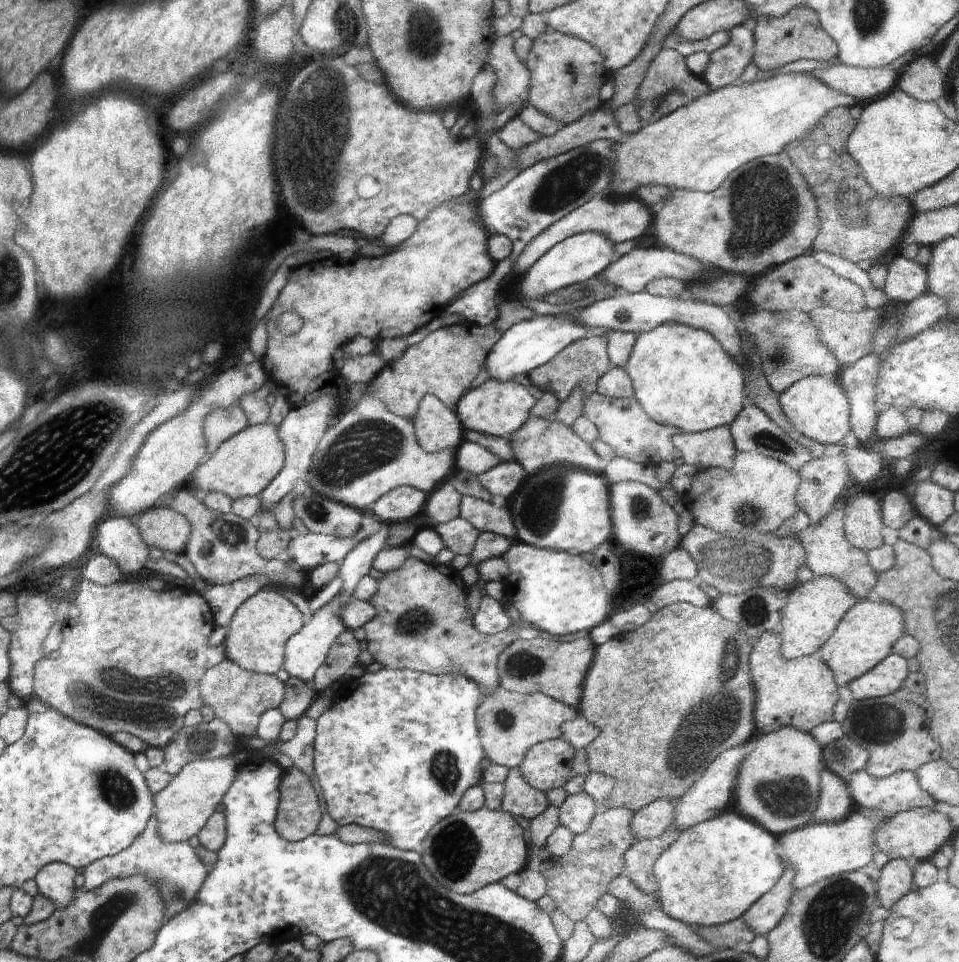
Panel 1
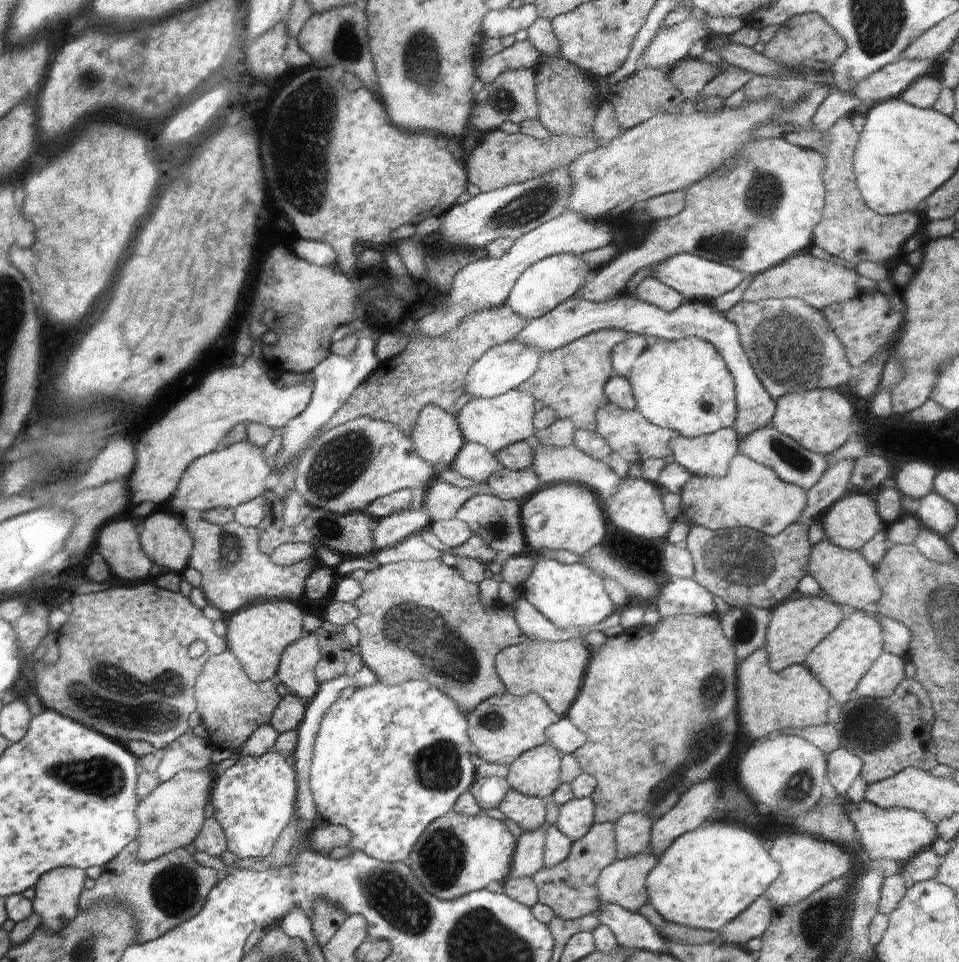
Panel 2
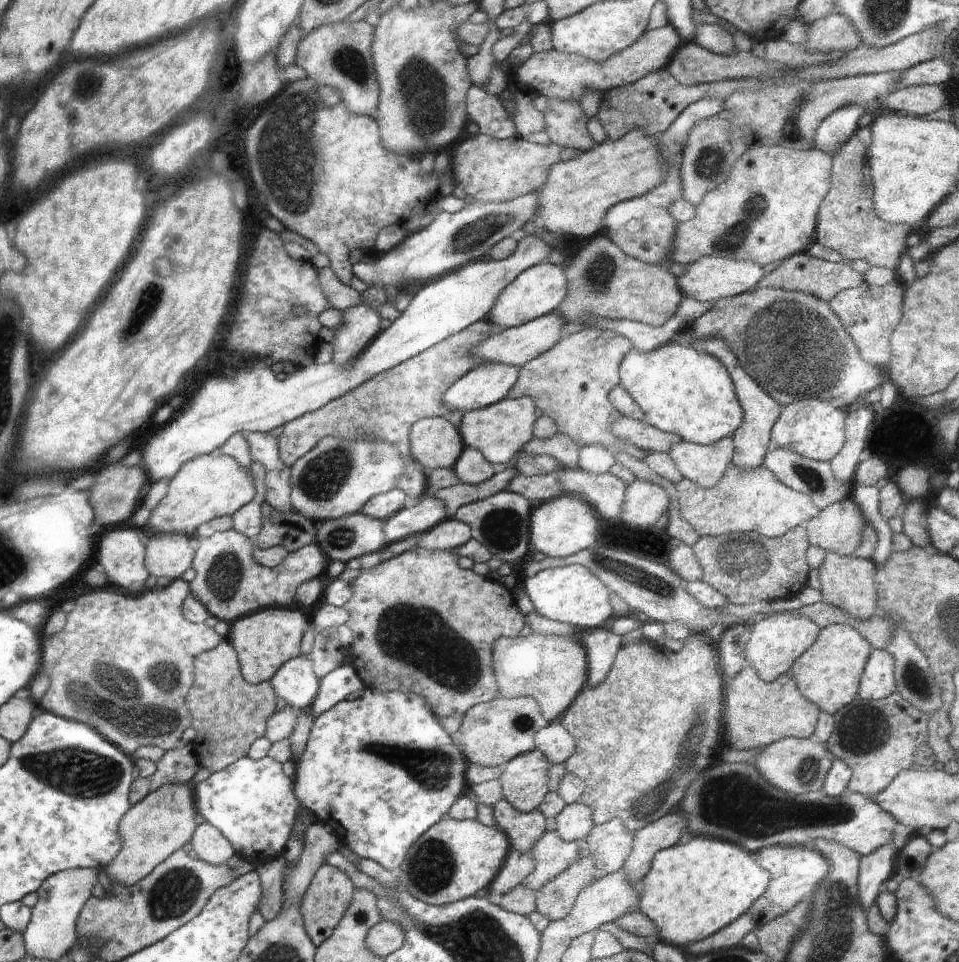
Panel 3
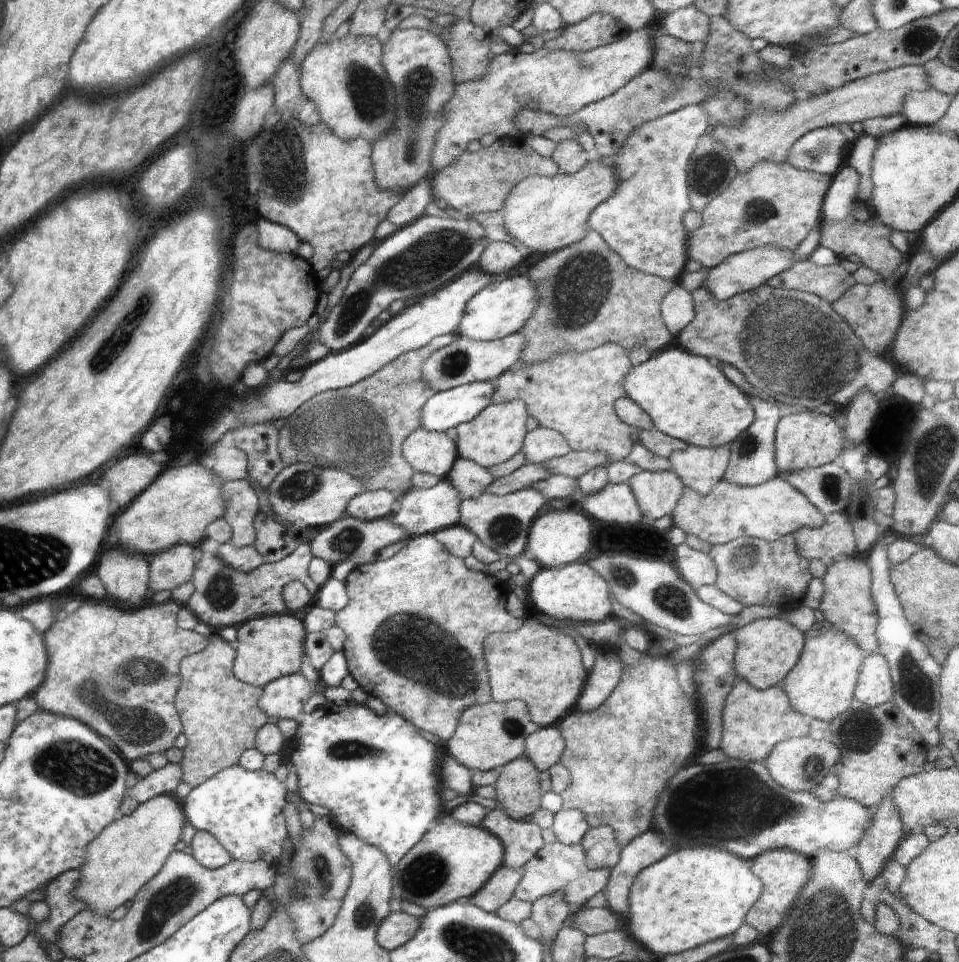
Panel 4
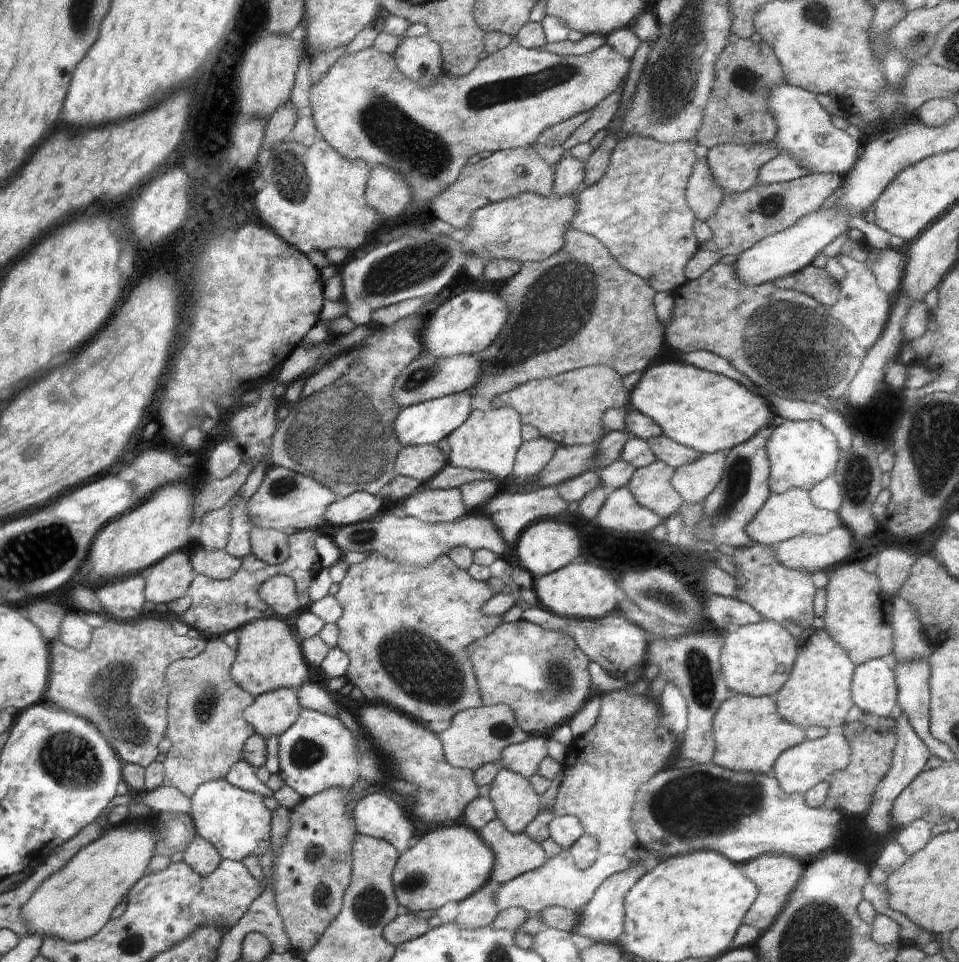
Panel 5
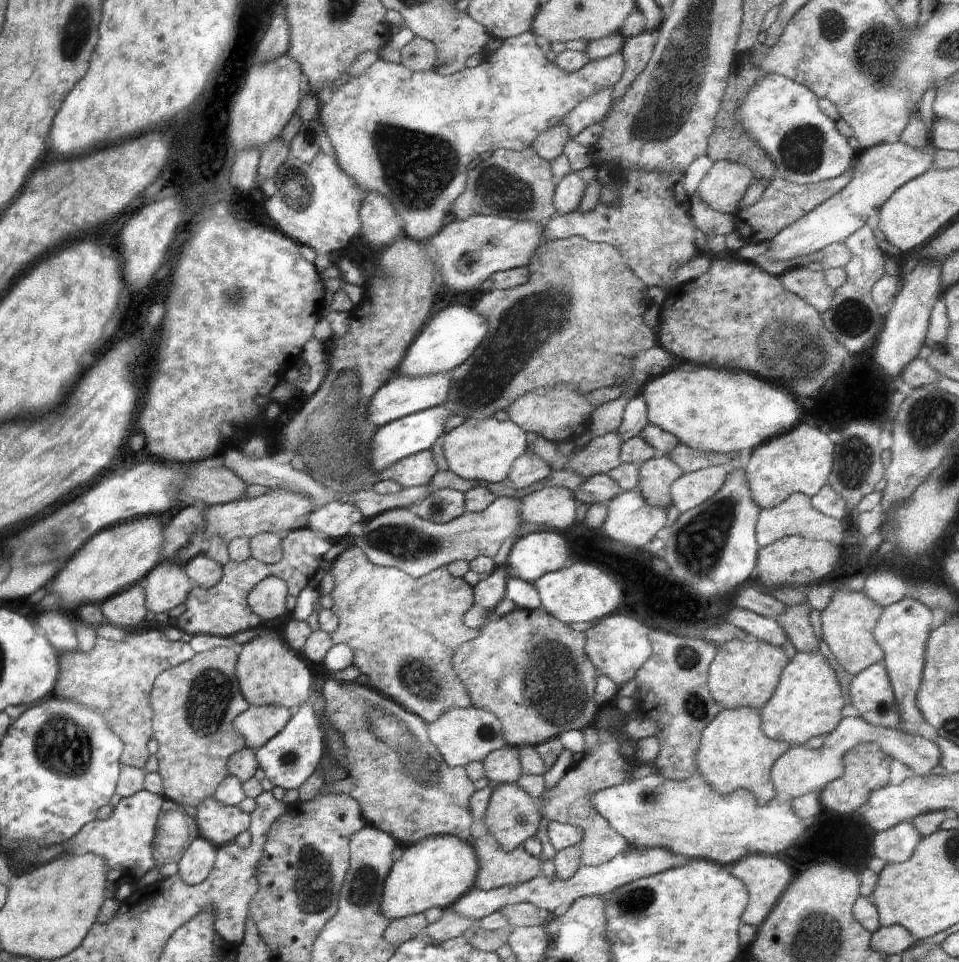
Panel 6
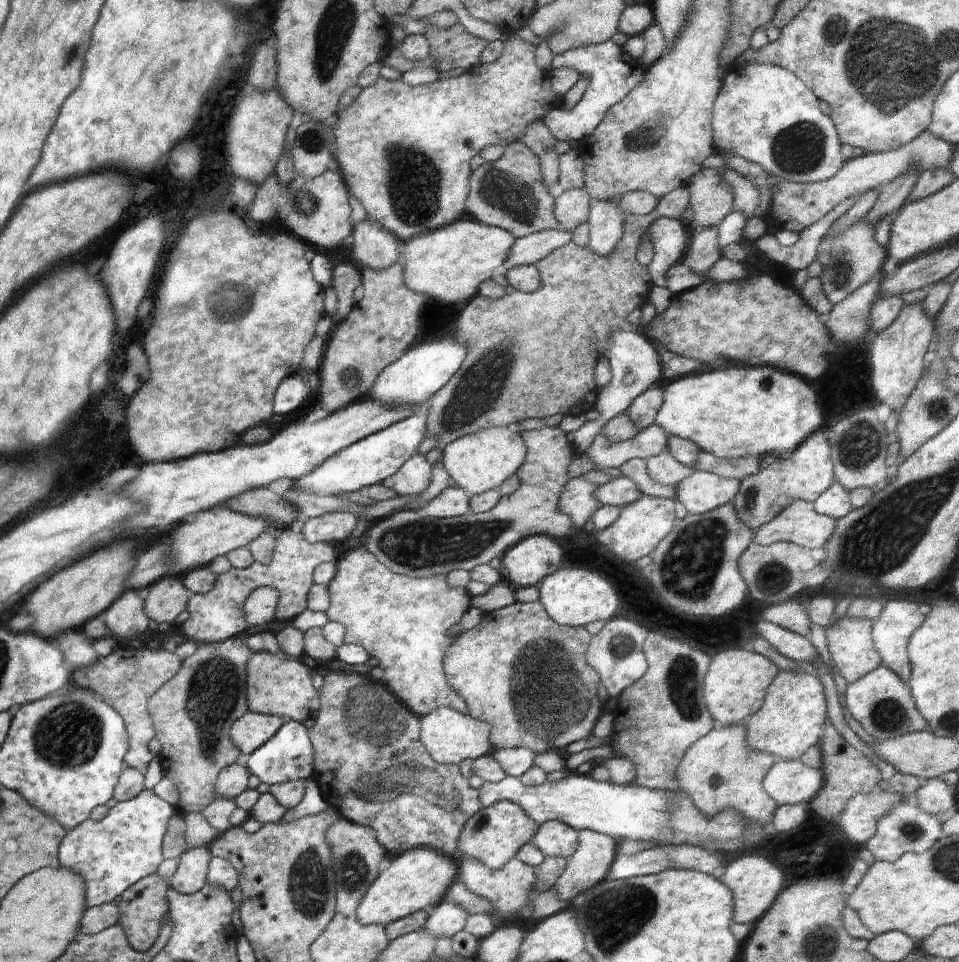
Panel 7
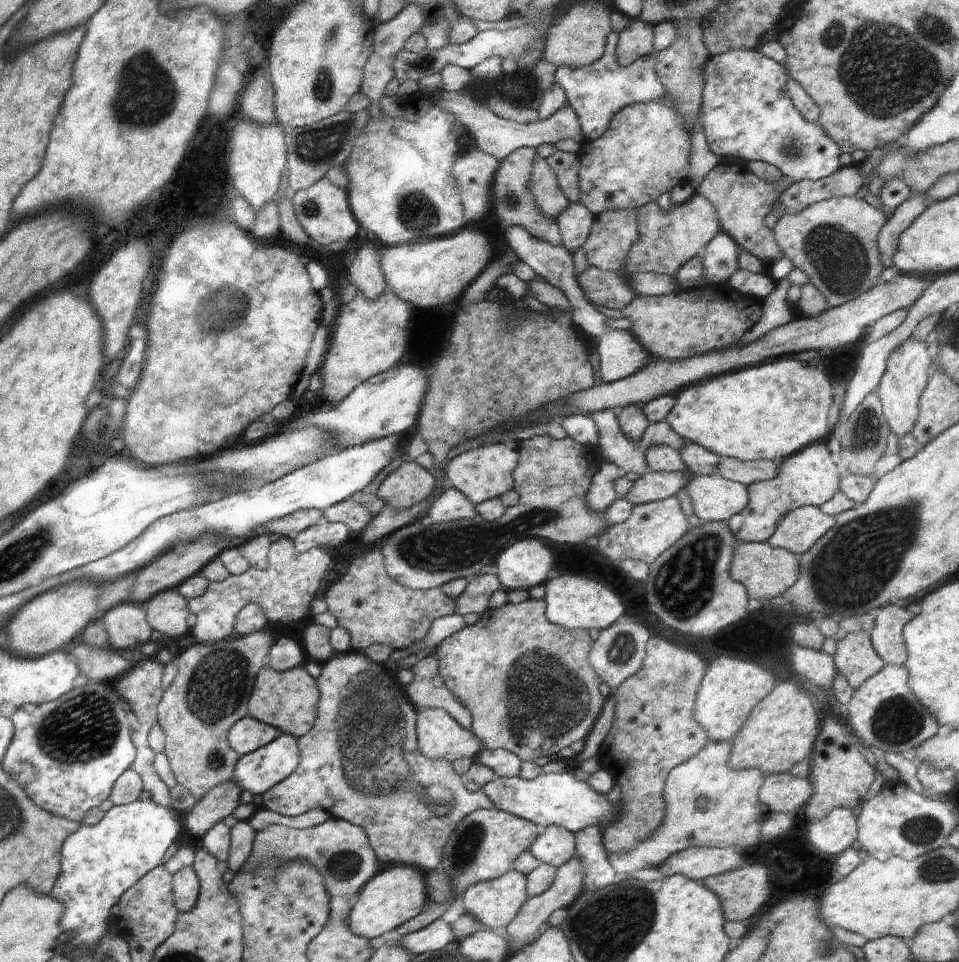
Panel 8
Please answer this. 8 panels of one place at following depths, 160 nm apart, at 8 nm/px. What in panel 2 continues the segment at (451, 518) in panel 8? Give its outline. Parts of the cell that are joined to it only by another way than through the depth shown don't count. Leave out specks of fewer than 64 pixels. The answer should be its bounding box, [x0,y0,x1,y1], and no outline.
[371,506,430,550]

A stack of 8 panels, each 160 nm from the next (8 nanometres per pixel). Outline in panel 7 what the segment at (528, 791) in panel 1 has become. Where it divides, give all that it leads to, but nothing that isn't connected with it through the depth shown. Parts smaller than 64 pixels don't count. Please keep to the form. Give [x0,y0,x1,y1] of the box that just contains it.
[460,857,537,922]

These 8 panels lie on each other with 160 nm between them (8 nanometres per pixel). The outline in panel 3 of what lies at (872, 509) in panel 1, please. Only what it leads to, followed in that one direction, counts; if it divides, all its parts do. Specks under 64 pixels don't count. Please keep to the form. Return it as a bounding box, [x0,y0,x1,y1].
[805,496,868,556]

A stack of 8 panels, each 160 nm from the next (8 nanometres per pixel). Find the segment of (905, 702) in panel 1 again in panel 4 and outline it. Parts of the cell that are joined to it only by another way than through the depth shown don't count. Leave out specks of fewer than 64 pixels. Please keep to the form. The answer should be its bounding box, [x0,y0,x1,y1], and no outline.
[830,702,928,807]

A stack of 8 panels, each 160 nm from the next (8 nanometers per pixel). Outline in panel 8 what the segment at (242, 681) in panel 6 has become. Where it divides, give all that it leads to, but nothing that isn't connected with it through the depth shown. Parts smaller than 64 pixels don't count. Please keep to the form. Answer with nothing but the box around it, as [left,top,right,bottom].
[250,666,319,738]

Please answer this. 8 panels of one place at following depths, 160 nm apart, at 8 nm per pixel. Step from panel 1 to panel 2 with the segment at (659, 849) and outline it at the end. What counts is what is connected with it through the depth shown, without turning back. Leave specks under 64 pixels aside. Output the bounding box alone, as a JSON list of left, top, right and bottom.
[596,848,658,913]

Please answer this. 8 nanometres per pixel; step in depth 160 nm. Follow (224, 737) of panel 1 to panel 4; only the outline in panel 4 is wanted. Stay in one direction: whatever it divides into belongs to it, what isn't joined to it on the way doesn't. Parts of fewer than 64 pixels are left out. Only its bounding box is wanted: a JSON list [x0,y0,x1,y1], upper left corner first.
[128,762,182,803]

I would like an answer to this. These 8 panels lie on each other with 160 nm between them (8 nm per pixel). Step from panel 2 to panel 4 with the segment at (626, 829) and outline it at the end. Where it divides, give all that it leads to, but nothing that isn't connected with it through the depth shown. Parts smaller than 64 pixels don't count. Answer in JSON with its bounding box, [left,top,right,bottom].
[580,825,622,869]

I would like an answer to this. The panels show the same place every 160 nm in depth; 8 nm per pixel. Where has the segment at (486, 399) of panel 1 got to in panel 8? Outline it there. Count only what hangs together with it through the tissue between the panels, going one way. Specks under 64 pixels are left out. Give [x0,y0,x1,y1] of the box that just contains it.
[445,443,520,504]

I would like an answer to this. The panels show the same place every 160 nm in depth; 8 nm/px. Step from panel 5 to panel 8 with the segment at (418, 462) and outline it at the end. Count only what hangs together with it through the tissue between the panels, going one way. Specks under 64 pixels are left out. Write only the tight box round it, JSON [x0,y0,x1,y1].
[376,461,436,510]

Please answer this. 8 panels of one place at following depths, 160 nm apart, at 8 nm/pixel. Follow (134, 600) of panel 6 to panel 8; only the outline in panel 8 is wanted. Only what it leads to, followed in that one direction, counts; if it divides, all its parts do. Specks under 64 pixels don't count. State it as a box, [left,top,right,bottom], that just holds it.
[102,602,152,651]

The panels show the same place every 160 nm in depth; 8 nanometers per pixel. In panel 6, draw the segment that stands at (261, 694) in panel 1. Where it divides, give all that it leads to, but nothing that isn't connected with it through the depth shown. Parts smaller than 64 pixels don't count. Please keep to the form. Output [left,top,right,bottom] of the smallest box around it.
[155,647,250,806]

